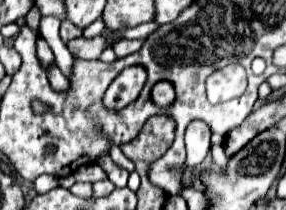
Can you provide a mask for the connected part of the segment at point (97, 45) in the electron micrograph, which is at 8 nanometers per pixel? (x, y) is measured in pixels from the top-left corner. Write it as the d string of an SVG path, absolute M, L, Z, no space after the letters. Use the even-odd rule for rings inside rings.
M105 28L99 36L93 36L93 38L83 38L83 36L81 38L75 38L71 42L67 42L67 48L77 58L97 60L105 48L111 48L115 44L115 38L111 36L111 32L113 30Z

